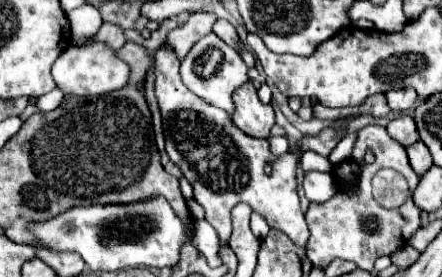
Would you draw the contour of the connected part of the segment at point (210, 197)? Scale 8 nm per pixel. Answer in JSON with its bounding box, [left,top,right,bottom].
[155,47,309,249]

